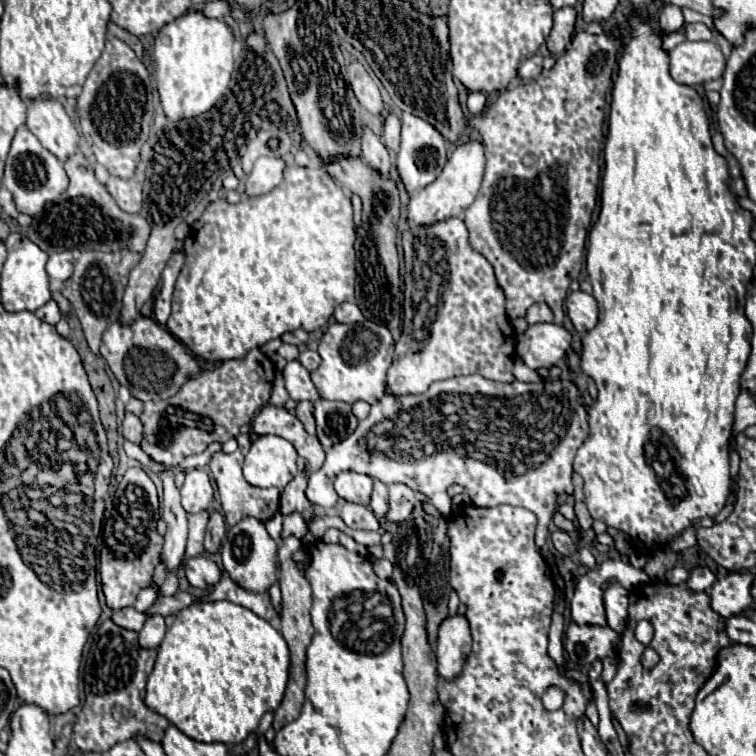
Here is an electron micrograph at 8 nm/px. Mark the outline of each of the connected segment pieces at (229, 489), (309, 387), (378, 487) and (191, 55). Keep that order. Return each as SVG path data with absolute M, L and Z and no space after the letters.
M220 451L210 461L210 471L212 471L212 477L214 477L218 493L220 493L220 505L222 505L224 519L226 519L228 525L234 525L234 523L238 523L240 519L246 519L246 517L256 517L258 521L268 521L278 511L280 491L274 489L274 487L272 489L260 489L260 487L250 485L242 475L240 459L242 459L240 451L230 453L230 455Z
M298 359L288 361L282 373L284 373L286 389L294 401L306 401L306 399L316 401L320 397L310 379L310 373L306 371L306 367L302 367L302 363Z
M374 481L374 491L372 491L372 501L370 501L370 509L374 511L374 515L378 519L382 519L388 509L390 509L390 503L388 503L388 487L382 483L382 481Z
M188 11L160 29L154 41L154 63L156 85L168 119L188 119L214 107L234 71L232 43L232 29L222 19L210 19L202 11Z

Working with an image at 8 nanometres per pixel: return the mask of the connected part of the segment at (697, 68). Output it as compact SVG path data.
M684 41L670 51L670 75L678 83L700 85L720 79L726 57L714 41Z

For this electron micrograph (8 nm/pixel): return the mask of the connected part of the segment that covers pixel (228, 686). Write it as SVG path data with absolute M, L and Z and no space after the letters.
M232 601L198 603L182 609L176 615L174 625L166 631L146 683L144 703L196 741L220 741L228 745L242 743L258 727L260 717L268 709L274 711L280 705L288 681L288 665L288 645L266 619Z

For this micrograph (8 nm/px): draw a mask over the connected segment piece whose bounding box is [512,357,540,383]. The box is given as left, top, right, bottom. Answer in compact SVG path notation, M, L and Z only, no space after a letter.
M516 357L512 373L514 373L514 377L516 377L518 381L526 381L526 383L538 383L538 381L540 381L538 373L536 373L534 369L526 367L526 365L524 365L524 361L522 361L520 357Z

